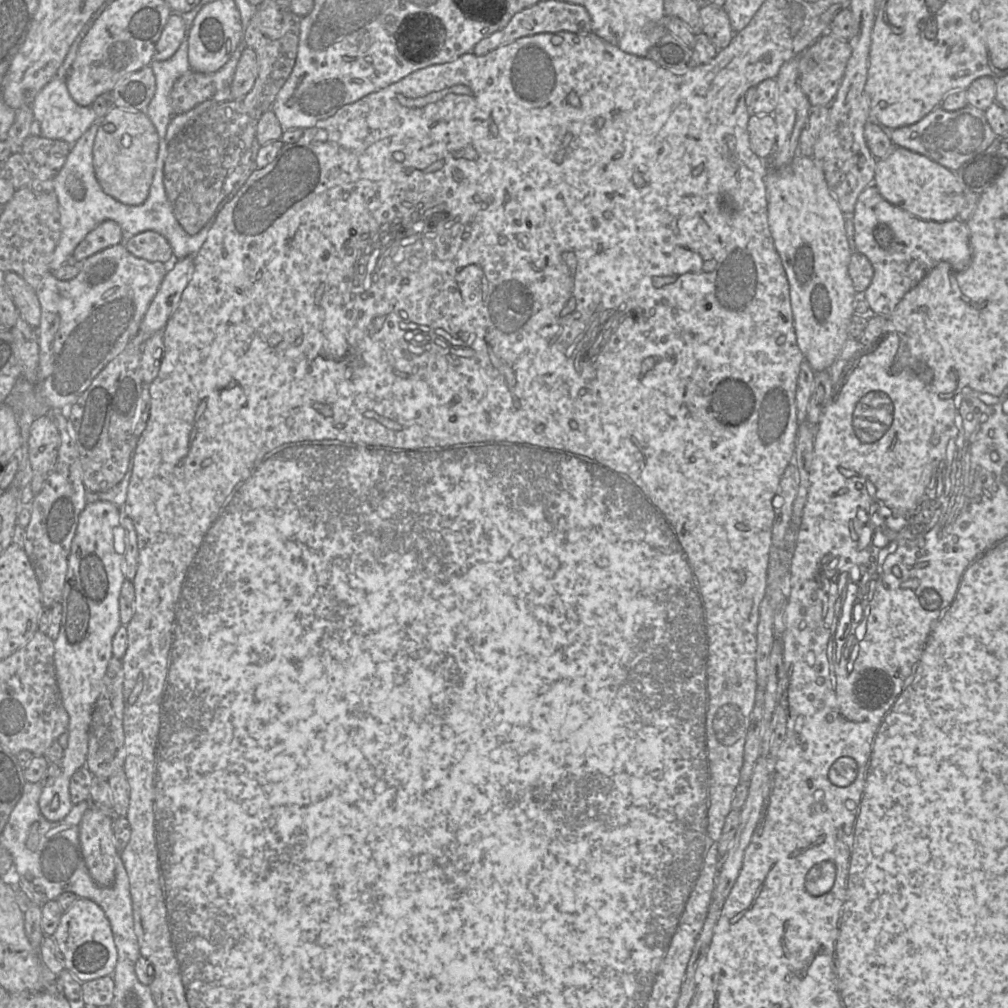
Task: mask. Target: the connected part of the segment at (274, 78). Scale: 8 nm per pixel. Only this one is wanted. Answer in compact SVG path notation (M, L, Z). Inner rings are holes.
M250 24L244 30L243 45L252 49L257 58L258 75L253 88L242 98L217 103L196 119L189 122L171 141L164 164L164 186L173 213L190 235L199 233L211 218L220 202L230 193L235 193L257 169L256 156L261 145L256 139L256 130L261 116L271 110L279 90L290 76L296 62L300 36L299 24L280 39L272 40Z

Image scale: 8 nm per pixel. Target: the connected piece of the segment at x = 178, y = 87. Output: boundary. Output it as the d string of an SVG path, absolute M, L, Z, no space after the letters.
M190 70L176 80L170 94L174 115L185 113L211 99L215 93L212 74Z

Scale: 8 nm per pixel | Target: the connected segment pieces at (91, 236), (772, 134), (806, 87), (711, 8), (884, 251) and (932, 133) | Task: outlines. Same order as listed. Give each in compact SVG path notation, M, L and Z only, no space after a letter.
M106 220L89 232L73 253L73 262L82 263L90 256L111 246L124 242L121 227L112 220Z
M752 115L748 121L748 133L752 151L767 160L776 147L776 122L773 115Z
M826 32L801 54L799 62L800 85L810 105L829 106L841 85L851 54L848 41L841 40Z
M709 4L700 9L702 32L708 37L718 51L726 48L735 33L731 27L729 17L723 7Z
M875 184L867 186L859 195L855 205L853 223L857 251L869 259L874 269L872 282L864 295L876 314L889 316L904 296L939 263L947 262L956 271L963 271L972 260L970 231L966 219L944 222L923 220L885 200Z
M968 104L955 111L946 111L937 107L917 123L894 129L891 133L891 140L897 147L924 155L954 171L984 152L993 143L996 136L984 111Z

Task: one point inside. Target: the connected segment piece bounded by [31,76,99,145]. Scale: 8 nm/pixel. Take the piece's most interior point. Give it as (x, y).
(59, 116)

